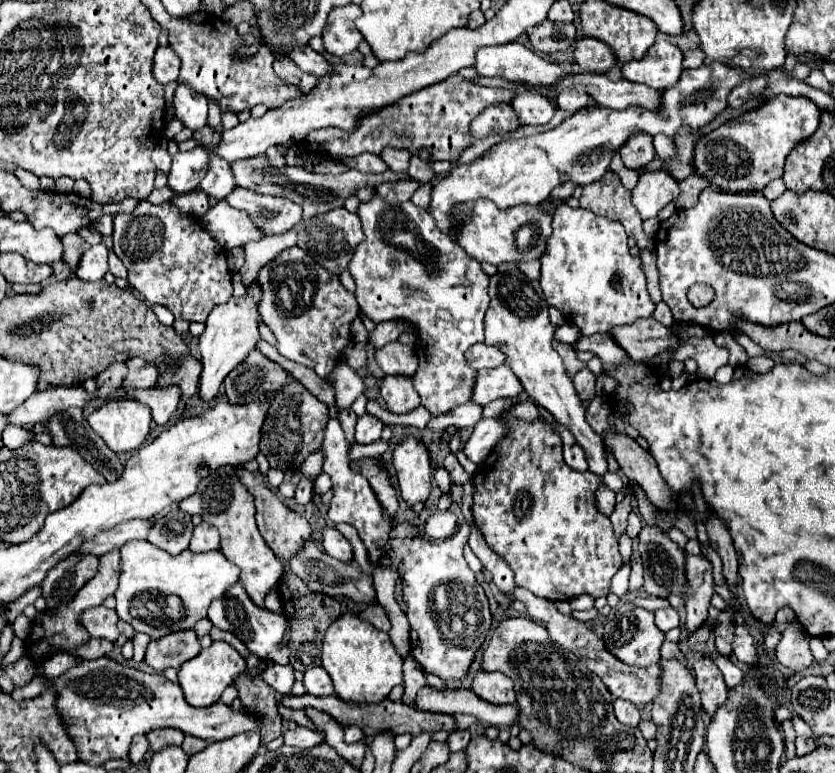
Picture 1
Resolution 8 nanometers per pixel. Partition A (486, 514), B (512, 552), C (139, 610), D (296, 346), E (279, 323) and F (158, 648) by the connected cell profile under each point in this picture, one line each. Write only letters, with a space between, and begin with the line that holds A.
A B
C
D E
F

